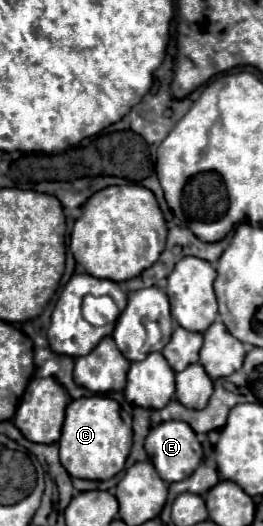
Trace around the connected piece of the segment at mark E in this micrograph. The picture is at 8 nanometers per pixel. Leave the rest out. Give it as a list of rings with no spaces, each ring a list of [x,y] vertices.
[[[161,422],[145,438],[145,452],[165,482],[185,480],[201,464],[193,450],[195,432],[187,422]]]

